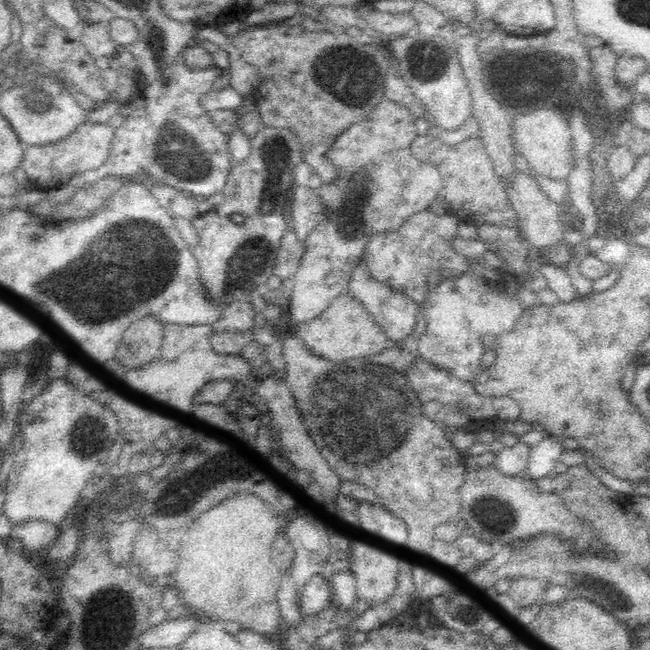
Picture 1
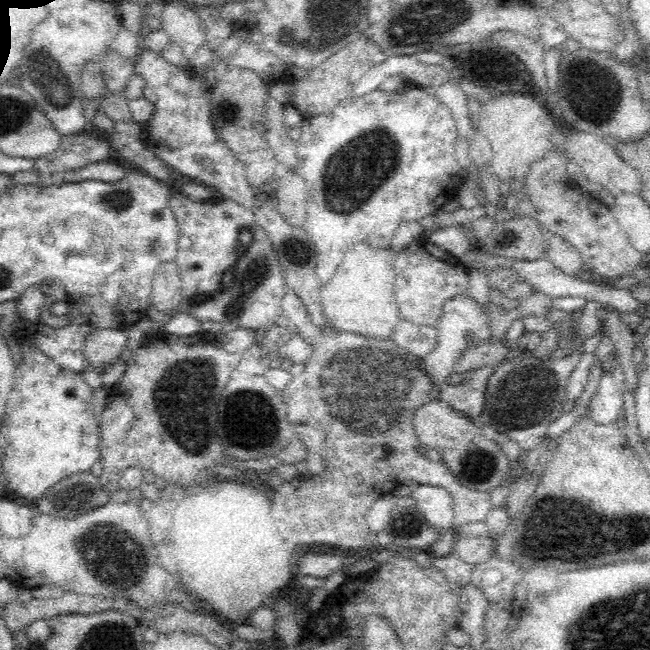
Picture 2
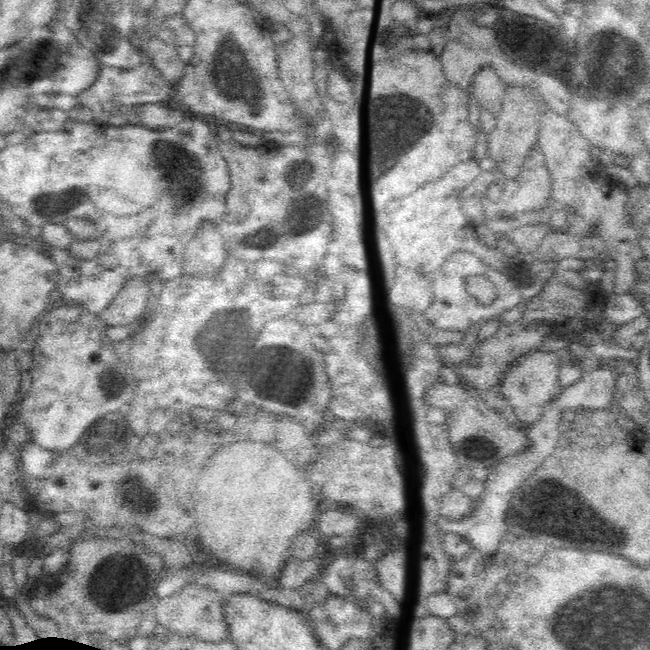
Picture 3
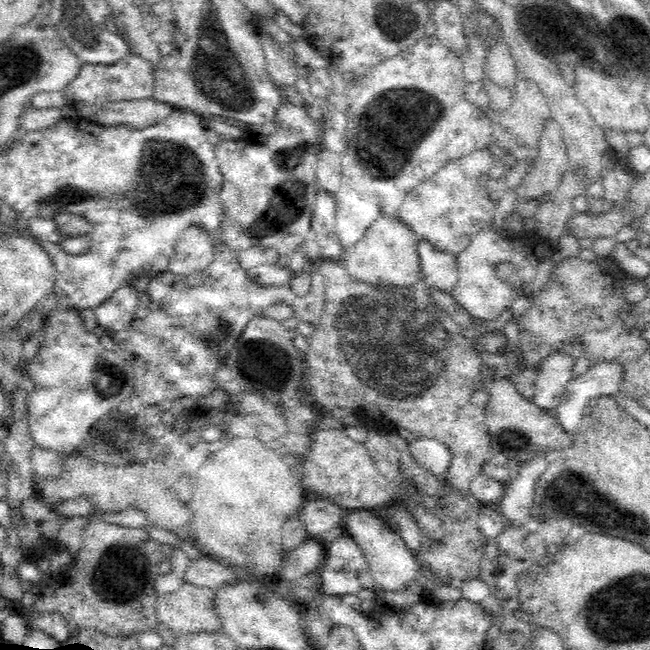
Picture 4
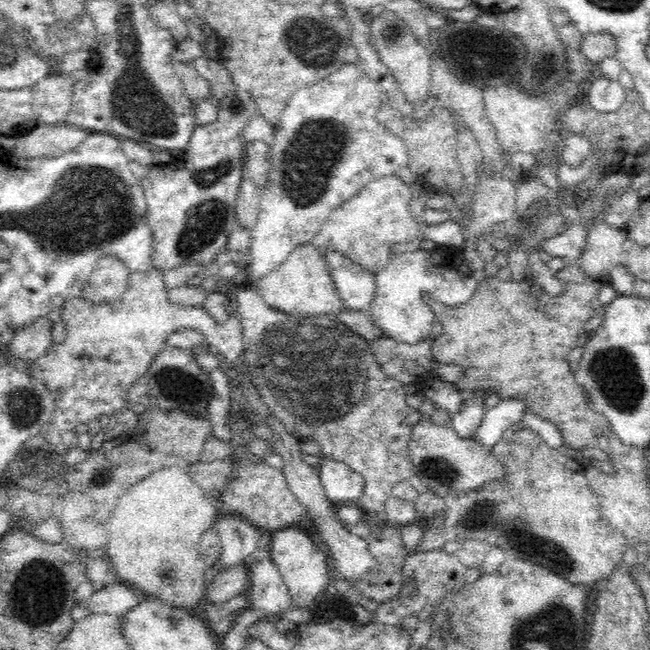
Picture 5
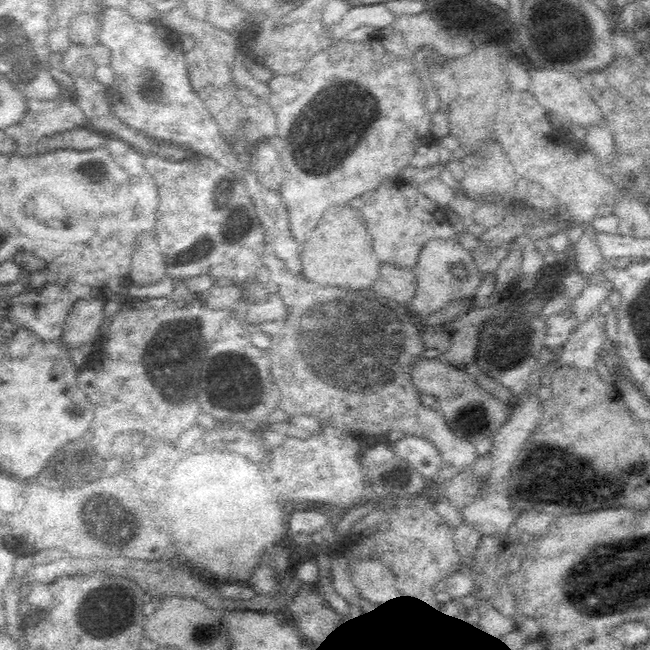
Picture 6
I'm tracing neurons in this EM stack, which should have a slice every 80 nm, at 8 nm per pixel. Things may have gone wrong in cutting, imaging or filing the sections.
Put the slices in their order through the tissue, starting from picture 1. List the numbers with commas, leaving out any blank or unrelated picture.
1, 5, 4, 3, 6, 2

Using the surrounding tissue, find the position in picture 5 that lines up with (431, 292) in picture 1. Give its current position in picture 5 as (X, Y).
(387, 257)

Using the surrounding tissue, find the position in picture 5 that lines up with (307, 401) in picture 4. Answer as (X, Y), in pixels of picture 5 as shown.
(226, 425)

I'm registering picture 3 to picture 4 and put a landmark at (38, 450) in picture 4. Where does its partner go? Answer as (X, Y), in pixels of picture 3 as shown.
(36, 453)

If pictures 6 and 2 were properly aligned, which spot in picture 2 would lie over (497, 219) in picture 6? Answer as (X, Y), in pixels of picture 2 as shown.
(518, 274)

